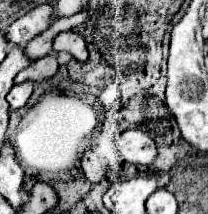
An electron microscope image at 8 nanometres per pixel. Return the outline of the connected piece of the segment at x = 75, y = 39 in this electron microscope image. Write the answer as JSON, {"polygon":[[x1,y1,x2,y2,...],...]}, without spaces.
{"polygon":[[72,30,58,34,58,36,54,38,52,48,54,48,56,52,62,52,62,50,64,50,64,52,70,52,70,54,72,54,76,60,80,60,80,62,84,62,84,60,88,58,88,50,86,50,84,38,82,38,78,32,72,32]]}

